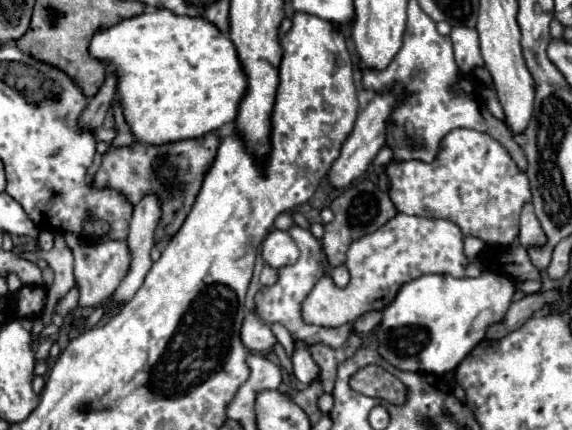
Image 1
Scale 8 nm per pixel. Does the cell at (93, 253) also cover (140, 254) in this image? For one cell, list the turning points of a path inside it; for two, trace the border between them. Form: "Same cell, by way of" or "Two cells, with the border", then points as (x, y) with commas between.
Two cells, with the border (111, 298), (130, 271), (130, 247), (125, 241)

